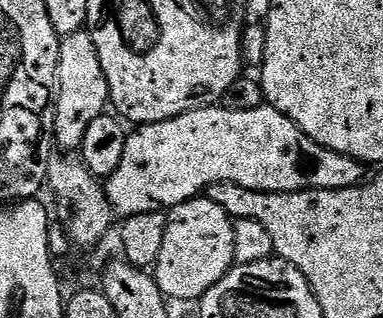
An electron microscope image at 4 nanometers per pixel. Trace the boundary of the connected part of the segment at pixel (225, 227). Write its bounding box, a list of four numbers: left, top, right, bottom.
[153,195,234,302]

